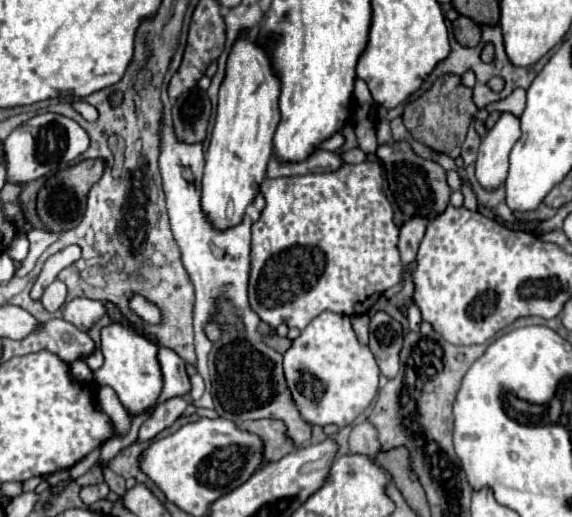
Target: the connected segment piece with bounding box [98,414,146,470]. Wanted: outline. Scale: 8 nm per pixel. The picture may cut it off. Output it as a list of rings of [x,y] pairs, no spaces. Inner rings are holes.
[[[142,414],[142,416],[136,416],[134,420],[132,420],[132,428],[130,428],[130,432],[124,436],[124,438],[110,438],[106,444],[102,444],[102,450],[100,450],[100,458],[98,458],[98,462],[100,462],[100,468],[104,470],[106,466],[108,466],[108,462],[122,450],[122,448],[126,448],[126,446],[130,446],[136,438],[138,438],[138,428],[142,426],[142,422],[146,420],[146,414]]]

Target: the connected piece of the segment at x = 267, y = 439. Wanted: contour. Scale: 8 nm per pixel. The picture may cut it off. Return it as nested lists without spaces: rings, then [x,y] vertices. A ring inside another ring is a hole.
[[[254,420],[240,424],[240,428],[258,434],[264,440],[266,460],[280,460],[282,456],[296,450],[292,440],[286,436],[286,428],[280,420]]]

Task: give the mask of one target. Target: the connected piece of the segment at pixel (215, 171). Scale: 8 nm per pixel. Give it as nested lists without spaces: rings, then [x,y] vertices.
[[[242,34],[228,58],[226,78],[220,86],[216,124],[206,150],[206,168],[202,178],[200,208],[204,218],[216,230],[228,230],[238,226],[246,214],[246,208],[260,192],[260,184],[266,178],[266,166],[272,156],[272,136],[280,122],[278,110],[280,82],[272,72],[268,56],[260,46],[246,40]]]

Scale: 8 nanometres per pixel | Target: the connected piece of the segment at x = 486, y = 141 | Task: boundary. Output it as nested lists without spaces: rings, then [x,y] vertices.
[[[502,112],[494,128],[482,138],[476,160],[476,178],[486,190],[494,190],[504,184],[508,174],[508,156],[518,138],[520,118],[510,112]]]

